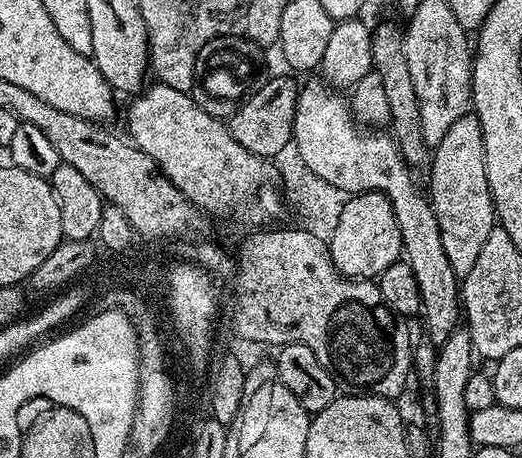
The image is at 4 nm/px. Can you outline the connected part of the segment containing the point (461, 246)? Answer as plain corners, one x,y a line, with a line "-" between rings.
470,112
455,120
443,140
432,147
431,153
433,167
427,172
429,202
439,220
439,234
443,236
443,249
447,251
451,272
455,272
458,280
464,280
471,268
475,268
475,260
479,260
479,252
483,244
487,244
487,236
491,236
497,222
497,210
487,184
483,128
476,114

